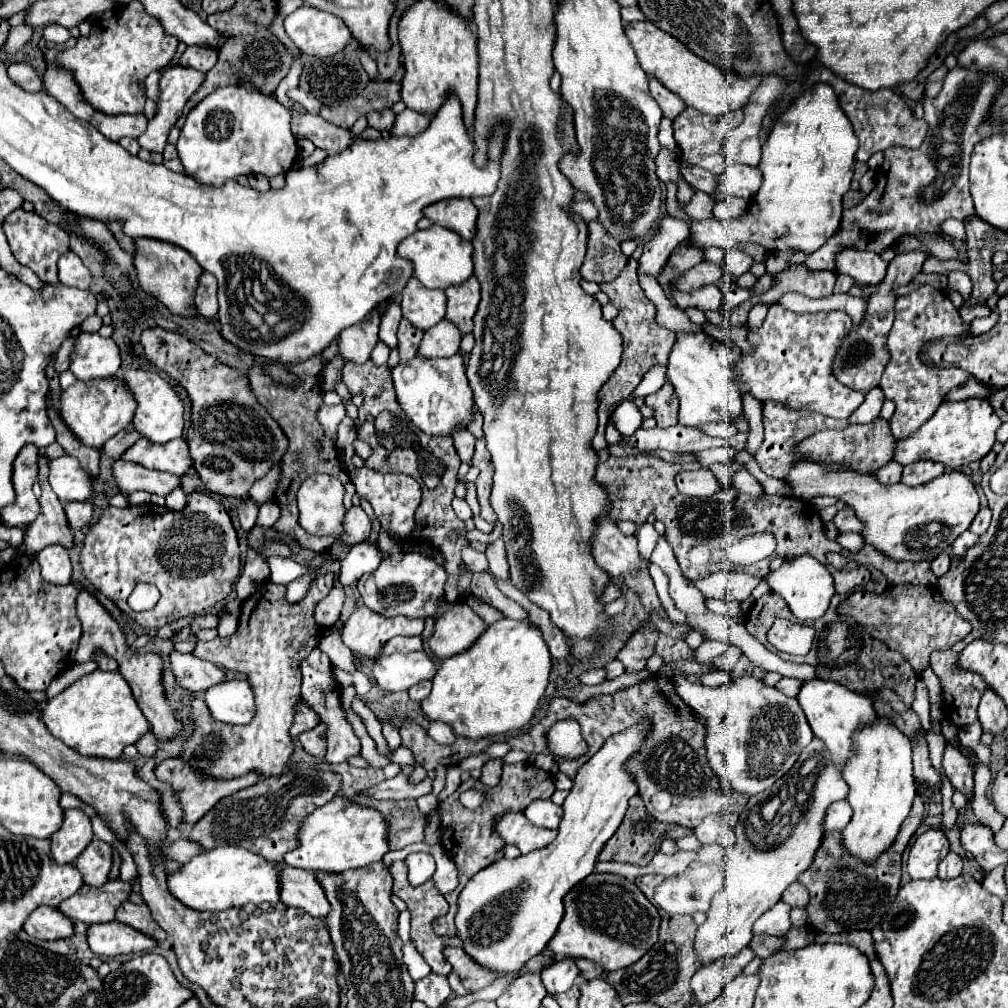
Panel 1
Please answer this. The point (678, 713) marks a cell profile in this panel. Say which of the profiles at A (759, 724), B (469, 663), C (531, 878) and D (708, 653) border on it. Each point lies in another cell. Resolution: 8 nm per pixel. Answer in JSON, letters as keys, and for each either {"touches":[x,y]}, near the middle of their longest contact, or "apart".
{"A":{"touches":[713,770]},"B":{"touches":[520,730]},"C":{"touches":[630,757]},"D":"apart"}

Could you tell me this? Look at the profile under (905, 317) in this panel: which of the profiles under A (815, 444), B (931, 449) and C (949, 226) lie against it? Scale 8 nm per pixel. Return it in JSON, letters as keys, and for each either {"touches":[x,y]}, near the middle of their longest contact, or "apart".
{"A":{"touches":[892,431]},"B":{"touches":[923,424]},"C":"apart"}

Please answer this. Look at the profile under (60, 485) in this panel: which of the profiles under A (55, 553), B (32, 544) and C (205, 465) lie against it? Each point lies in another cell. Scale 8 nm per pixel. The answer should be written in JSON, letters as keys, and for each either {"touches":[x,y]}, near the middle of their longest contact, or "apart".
{"A":"apart","B":{"touches":[50,485]},"C":"apart"}

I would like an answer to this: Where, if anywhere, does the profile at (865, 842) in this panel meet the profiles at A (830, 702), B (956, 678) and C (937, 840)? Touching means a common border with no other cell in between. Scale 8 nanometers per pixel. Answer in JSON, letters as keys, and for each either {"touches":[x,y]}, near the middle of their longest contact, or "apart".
{"A":{"touches":[853,743]},"B":"apart","C":"apart"}

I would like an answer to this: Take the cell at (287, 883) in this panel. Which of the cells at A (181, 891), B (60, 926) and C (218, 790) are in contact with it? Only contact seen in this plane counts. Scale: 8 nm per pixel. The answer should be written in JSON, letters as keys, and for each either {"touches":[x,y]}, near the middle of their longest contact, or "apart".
{"A":{"touches":[280,883]},"B":"apart","C":"apart"}

